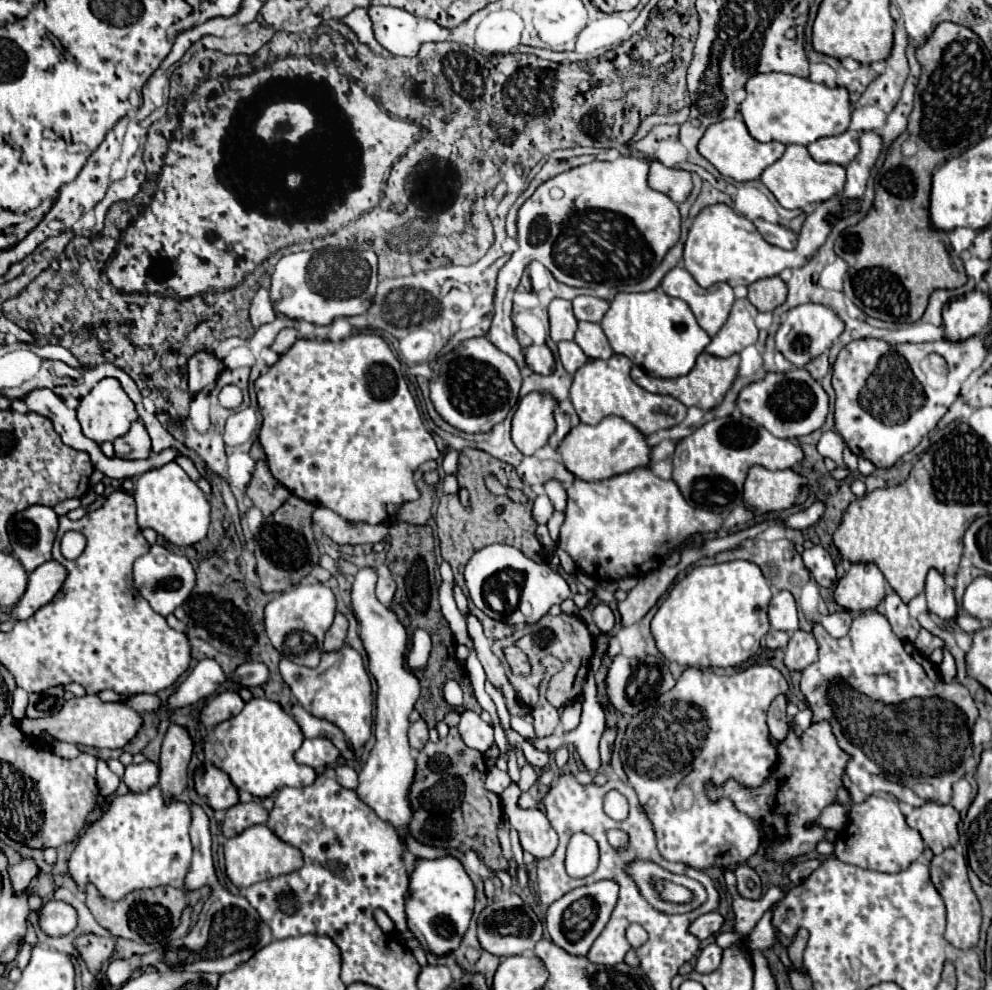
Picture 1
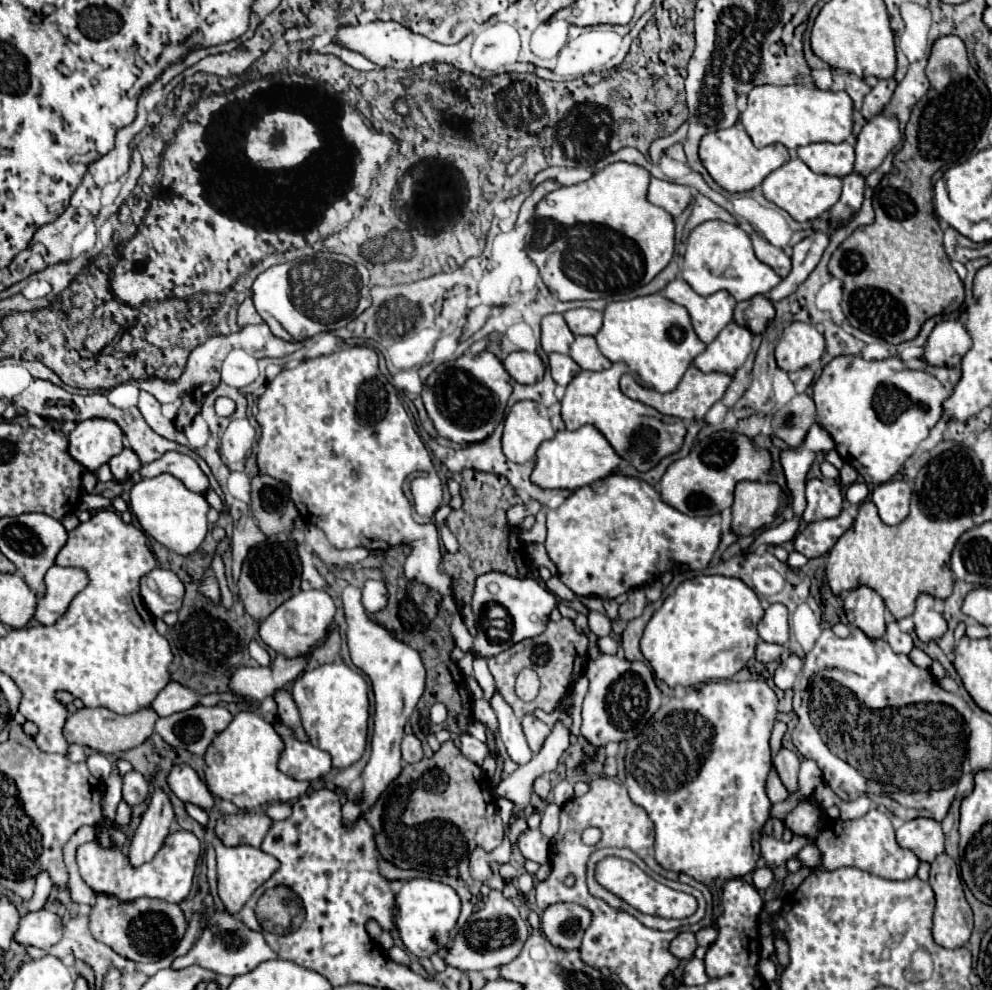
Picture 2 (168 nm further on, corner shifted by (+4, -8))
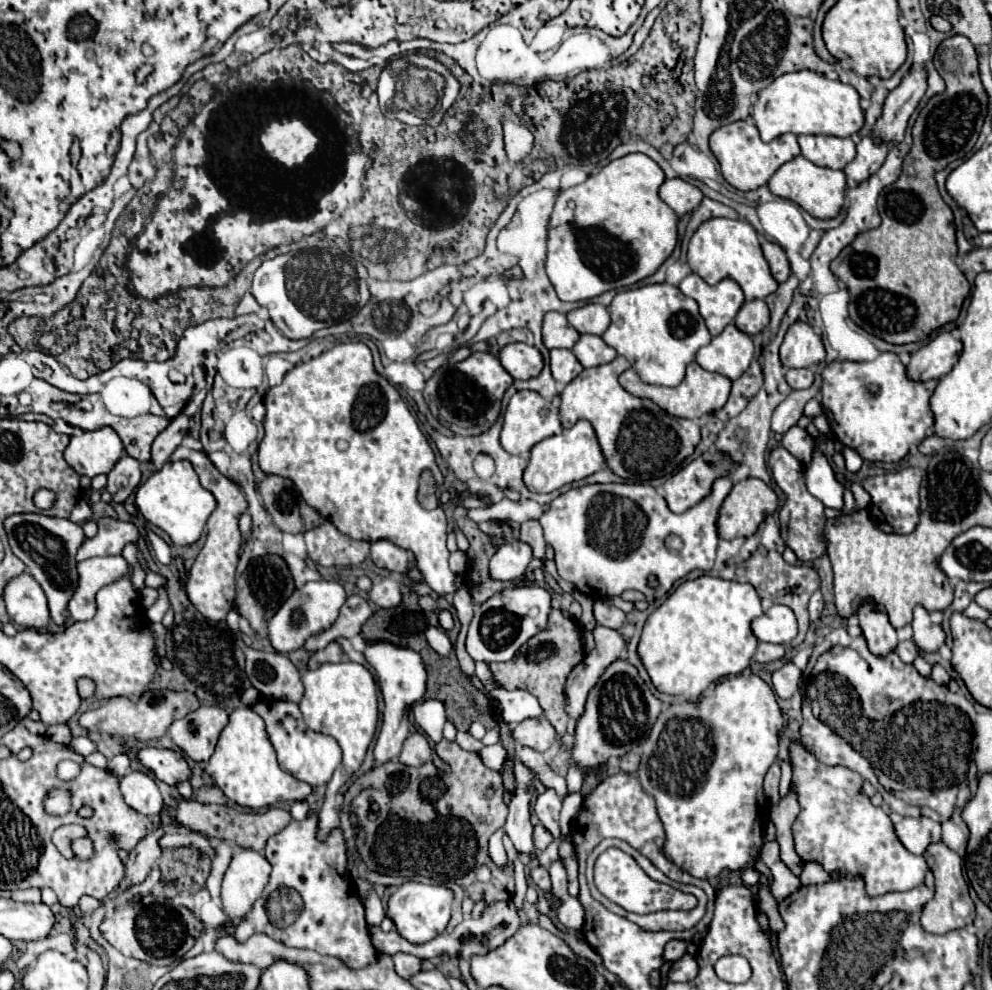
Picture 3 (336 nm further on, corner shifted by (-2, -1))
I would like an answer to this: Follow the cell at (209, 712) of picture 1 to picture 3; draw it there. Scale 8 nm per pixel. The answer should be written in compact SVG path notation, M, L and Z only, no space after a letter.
M199 707L169 727L173 743L193 761L209 761L229 715L221 707Z

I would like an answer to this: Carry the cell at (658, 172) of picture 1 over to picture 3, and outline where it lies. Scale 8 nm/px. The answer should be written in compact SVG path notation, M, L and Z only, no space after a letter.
M667 179L661 185L659 195L679 217L695 211L703 199L703 193L683 179Z

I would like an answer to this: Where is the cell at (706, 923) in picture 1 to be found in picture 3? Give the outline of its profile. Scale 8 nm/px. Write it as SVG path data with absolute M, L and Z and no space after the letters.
M669 941L663 949L663 959L665 961L677 961L685 955L685 947L687 947L687 941Z

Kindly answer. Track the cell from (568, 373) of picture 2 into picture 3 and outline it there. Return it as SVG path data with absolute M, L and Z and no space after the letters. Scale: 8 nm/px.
M551 349L551 373L553 379L559 383L573 381L583 371L581 363L569 349Z

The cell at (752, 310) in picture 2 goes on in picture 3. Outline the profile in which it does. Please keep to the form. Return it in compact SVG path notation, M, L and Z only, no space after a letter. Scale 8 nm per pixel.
M761 299L745 303L735 317L735 325L747 335L761 333L769 325L769 307Z

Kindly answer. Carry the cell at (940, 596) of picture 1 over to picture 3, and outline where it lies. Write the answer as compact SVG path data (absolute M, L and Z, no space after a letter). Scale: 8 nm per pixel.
M917 605L915 611L913 611L911 627L913 627L915 645L925 653L939 651L939 647L945 643L943 629L929 621L929 611L925 611L921 605Z

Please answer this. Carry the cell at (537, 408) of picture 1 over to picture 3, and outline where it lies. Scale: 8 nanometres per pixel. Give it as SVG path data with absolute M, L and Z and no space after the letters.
M517 391L509 405L507 411L503 415L503 429L501 429L501 445L507 453L511 455L519 455L519 453L527 453L531 451L531 447L551 435L559 435L563 431L561 423L559 423L559 415L557 411L551 411L547 407L547 401L535 393L535 391Z

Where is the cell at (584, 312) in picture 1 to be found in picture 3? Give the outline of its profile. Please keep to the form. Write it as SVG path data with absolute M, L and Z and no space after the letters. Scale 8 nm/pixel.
M589 303L585 307L579 307L571 313L567 313L569 323L583 335L603 335L605 329L609 327L609 311L603 305Z

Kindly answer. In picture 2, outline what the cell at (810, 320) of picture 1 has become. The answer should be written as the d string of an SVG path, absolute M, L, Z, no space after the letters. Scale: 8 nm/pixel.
M793 322L783 330L775 346L779 368L791 372L817 362L825 352L825 336L807 322Z

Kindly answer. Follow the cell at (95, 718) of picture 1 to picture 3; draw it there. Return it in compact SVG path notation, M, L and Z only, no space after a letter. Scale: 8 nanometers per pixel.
M145 691L137 701L131 701L127 697L111 697L107 699L101 707L85 711L79 717L81 727L89 731L99 731L101 735L119 735L119 737L135 737L139 741L149 741L149 739L161 739L169 725L175 719L183 719L183 715L195 711L199 707L199 701L195 693L189 691Z

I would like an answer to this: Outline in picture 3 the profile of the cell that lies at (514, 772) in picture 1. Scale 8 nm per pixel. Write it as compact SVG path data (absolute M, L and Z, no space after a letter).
M516 860L514 864L514 879L515 879L515 895L513 895L513 903L517 909L523 907L525 901L525 894L527 891L527 878L525 867L520 860Z

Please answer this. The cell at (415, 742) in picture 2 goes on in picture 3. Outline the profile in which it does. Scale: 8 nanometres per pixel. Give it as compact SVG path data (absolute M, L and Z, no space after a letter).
M413 733L403 743L403 751L399 753L399 761L409 767L421 767L423 763L427 763L431 759L431 753L433 751L431 751L427 739L421 733Z

